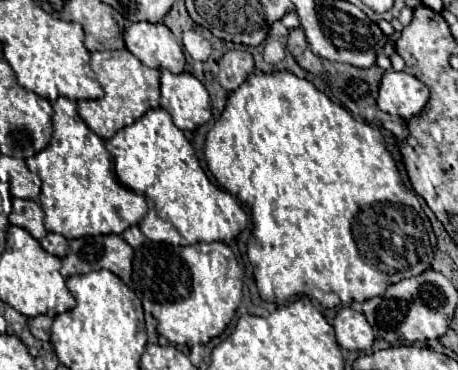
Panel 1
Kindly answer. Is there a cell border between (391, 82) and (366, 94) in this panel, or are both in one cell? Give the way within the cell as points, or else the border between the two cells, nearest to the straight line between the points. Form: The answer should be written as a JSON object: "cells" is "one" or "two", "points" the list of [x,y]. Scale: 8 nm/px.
{"cells":"two","points":[[385,71],[379,85],[376,104],[382,112],[407,121]]}

